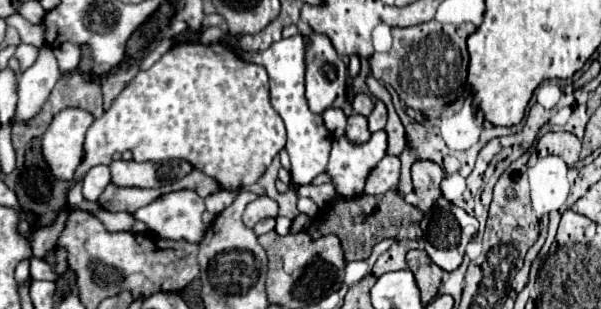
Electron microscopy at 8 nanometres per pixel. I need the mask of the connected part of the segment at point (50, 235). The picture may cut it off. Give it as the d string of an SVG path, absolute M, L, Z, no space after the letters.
M63 209L63 213L59 213L59 217L51 225L47 225L31 235L31 239L29 239L31 249L37 259L45 261L47 255L55 249L55 241L59 239L59 233L63 231L63 221L67 221L67 213L69 213L69 209Z

